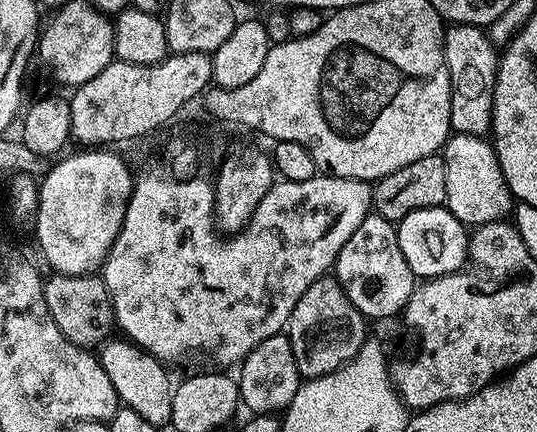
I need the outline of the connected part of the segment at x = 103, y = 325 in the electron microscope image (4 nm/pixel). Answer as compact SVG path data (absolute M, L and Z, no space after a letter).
M52 274L49 277L44 280L44 297L58 330L62 330L62 334L71 344L77 344L82 349L92 350L103 345L109 339L107 336L117 327L112 299L103 279L96 274L87 276Z

